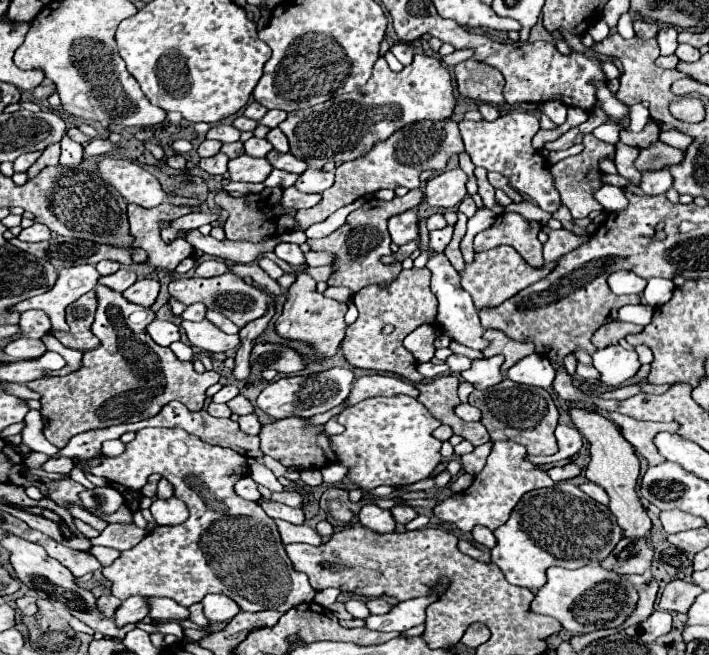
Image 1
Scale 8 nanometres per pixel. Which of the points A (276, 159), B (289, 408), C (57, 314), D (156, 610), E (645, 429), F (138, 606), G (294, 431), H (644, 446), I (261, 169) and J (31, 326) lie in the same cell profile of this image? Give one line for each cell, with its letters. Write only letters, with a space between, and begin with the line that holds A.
A
B
C
D
E H
F
G
I
J

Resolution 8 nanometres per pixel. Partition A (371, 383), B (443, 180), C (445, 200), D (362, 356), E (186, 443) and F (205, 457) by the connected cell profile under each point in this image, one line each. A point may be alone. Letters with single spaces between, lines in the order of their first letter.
A
B C
D
E F

